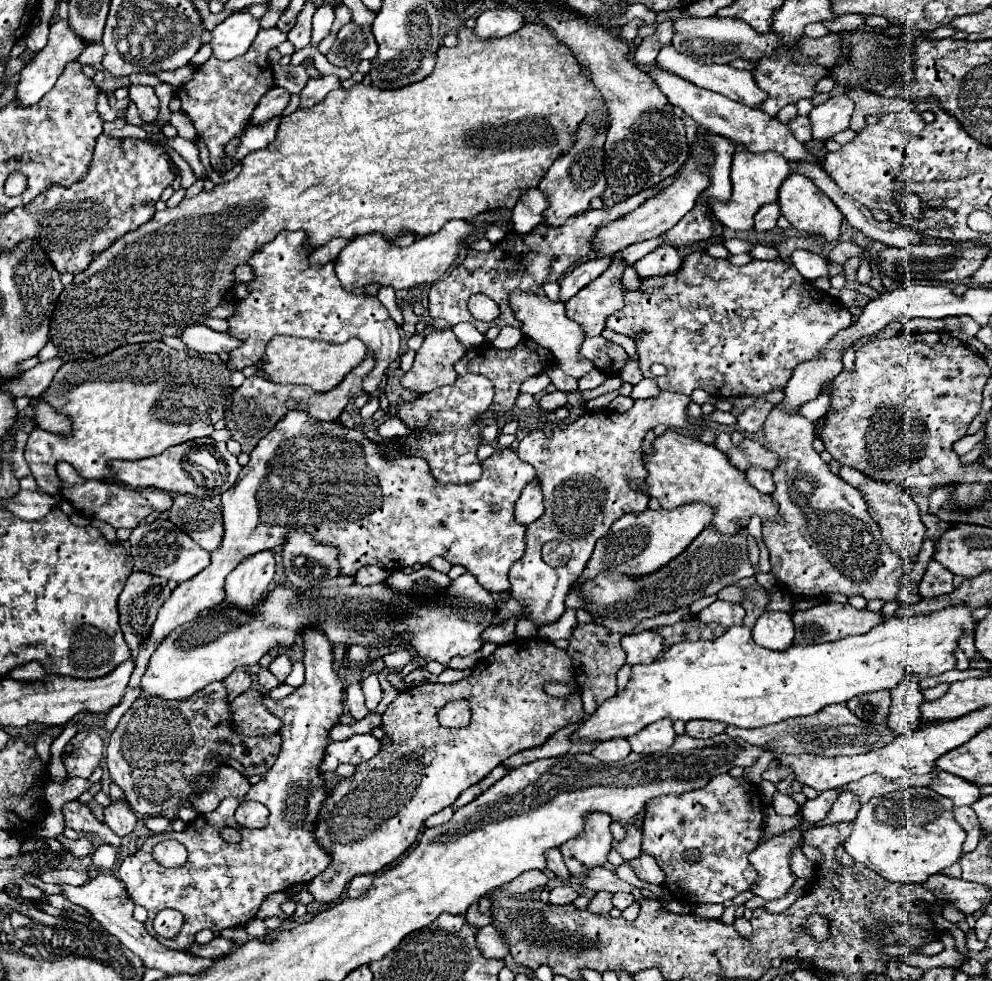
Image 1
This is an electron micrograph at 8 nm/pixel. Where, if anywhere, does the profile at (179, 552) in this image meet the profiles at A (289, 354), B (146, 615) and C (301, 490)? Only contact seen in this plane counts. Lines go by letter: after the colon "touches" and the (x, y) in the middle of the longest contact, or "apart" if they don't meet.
A: apart
B: touches (152, 574)
C: touches (200, 571)

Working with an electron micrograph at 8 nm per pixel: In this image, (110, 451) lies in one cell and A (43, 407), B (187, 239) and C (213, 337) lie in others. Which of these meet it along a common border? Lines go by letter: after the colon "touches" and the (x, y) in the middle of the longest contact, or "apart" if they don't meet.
A: touches (59, 411)
B: touches (112, 351)
C: touches (201, 353)

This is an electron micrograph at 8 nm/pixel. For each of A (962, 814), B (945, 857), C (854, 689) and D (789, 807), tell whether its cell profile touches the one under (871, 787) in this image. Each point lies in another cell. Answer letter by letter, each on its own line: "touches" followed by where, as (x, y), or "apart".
A: apart
B: touches (879, 795)
C: apart
D: apart

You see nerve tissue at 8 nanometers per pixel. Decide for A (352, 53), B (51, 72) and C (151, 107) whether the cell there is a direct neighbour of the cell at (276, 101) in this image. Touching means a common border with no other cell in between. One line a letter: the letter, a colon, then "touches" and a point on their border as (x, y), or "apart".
A: apart
B: apart
C: apart

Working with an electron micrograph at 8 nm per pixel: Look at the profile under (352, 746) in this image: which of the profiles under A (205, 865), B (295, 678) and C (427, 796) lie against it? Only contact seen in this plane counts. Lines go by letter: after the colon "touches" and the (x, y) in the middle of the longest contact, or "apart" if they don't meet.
A: touches (322, 757)
B: apart
C: touches (372, 757)

